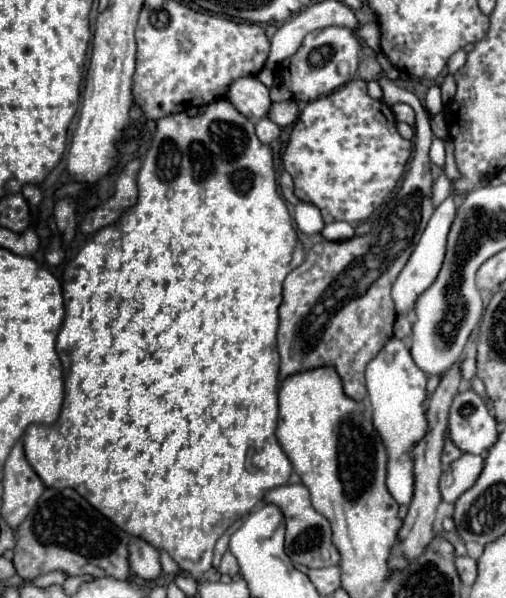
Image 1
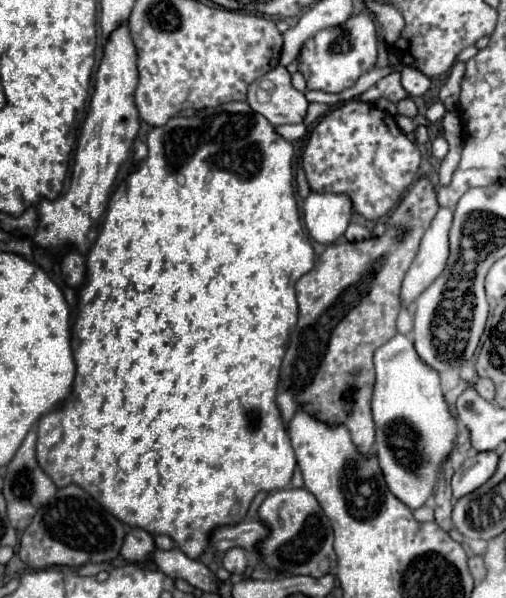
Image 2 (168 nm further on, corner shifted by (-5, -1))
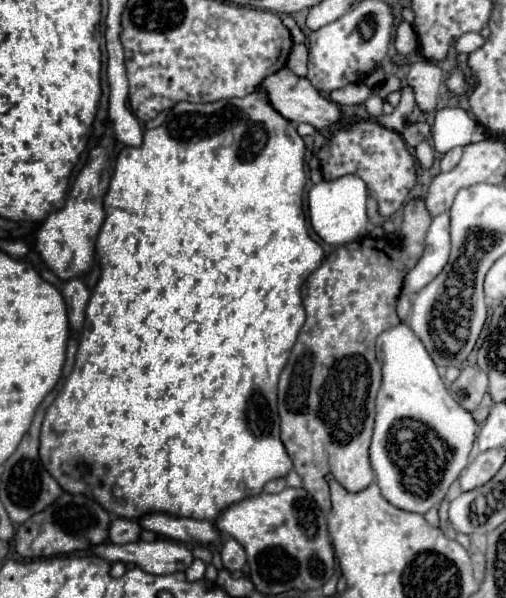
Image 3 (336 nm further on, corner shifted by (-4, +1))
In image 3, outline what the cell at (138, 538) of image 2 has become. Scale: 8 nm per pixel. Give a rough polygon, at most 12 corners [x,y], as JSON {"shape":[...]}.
{"shape":[[114,518],[110,542],[140,540],[142,526],[136,520]]}

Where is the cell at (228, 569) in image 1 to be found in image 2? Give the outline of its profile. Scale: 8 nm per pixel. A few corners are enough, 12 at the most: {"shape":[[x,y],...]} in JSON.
{"shape":[[245,550],[225,552],[223,566],[229,572],[243,574],[247,568]]}

